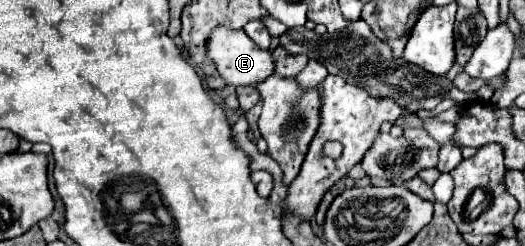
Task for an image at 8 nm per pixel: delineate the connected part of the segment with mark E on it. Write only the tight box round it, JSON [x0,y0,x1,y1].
[207,28,275,86]

